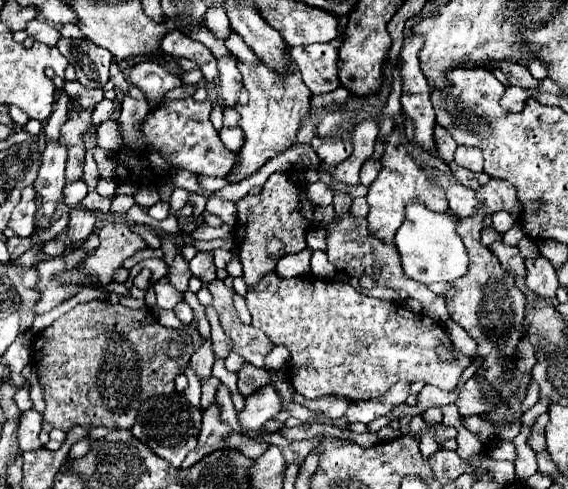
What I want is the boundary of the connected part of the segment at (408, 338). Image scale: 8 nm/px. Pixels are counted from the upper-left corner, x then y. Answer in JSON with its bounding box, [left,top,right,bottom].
[244,272,472,402]

